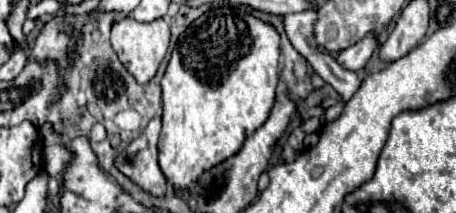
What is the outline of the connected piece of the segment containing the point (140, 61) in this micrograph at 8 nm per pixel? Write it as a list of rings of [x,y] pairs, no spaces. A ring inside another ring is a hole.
[[[127,16],[123,20],[113,22],[113,26],[111,26],[111,44],[113,44],[113,50],[117,52],[121,64],[135,76],[137,82],[145,84],[155,76],[161,60],[167,54],[169,24],[163,18],[157,18],[157,22],[137,22],[131,16]]]

